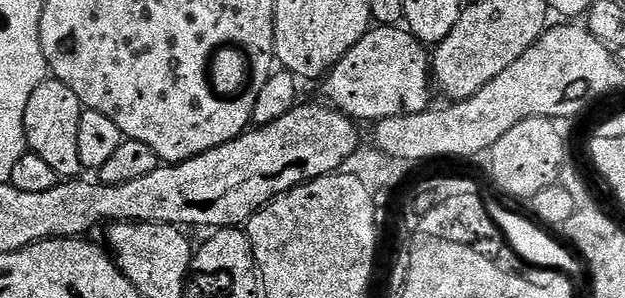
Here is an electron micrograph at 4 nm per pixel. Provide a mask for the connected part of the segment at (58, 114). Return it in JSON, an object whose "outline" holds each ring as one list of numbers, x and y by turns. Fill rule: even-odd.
{"outline":[[48,79,29,95,29,107,25,107,25,135,27,148,36,153,48,167,53,167,61,179,75,179,84,172,81,155,77,152,77,127,81,127,84,107,69,91,65,83]]}

